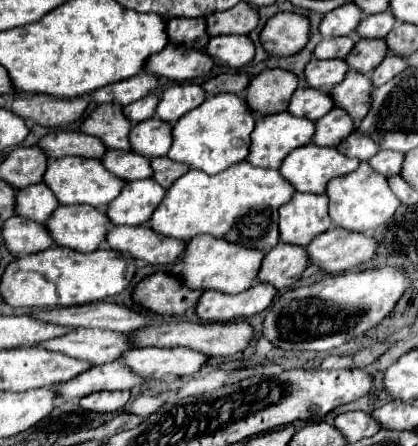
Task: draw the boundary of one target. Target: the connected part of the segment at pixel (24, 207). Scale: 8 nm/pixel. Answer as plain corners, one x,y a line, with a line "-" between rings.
44,183
30,185
26,189
16,191
16,215
36,221
36,223
46,223
48,215
58,207
56,197

